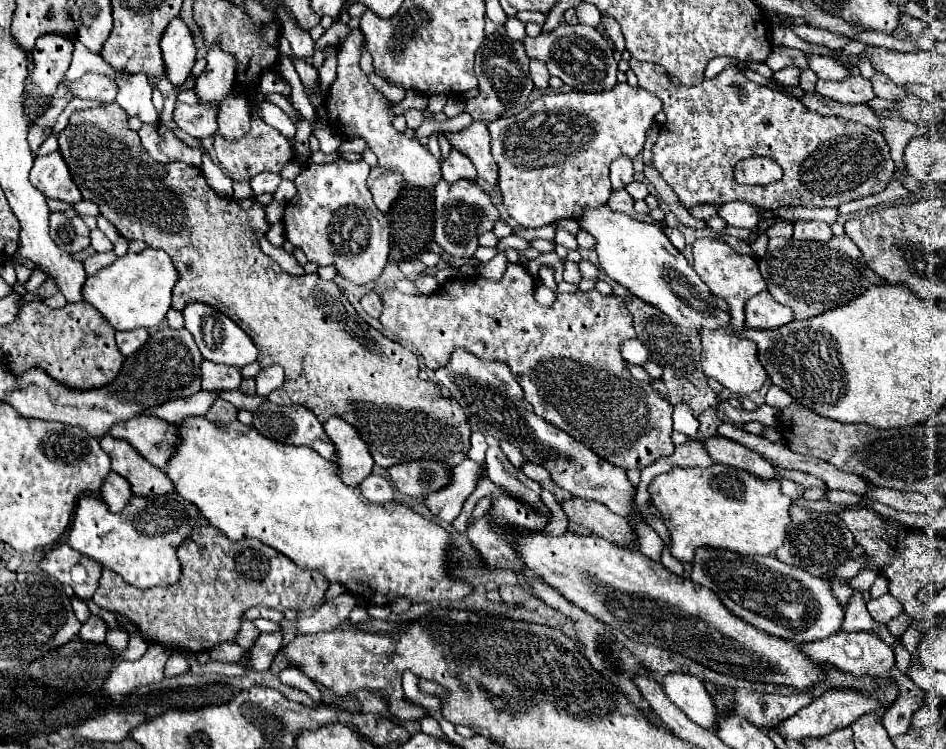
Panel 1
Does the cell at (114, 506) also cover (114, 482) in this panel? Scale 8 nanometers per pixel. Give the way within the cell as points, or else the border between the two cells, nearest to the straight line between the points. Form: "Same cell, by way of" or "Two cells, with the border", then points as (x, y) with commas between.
Same cell, by way of (125, 495)

